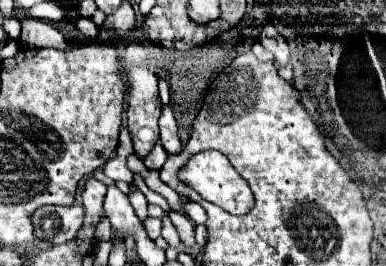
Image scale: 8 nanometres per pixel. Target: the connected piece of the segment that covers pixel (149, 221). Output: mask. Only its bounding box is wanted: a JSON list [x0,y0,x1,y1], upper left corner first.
[143,217,163,239]

